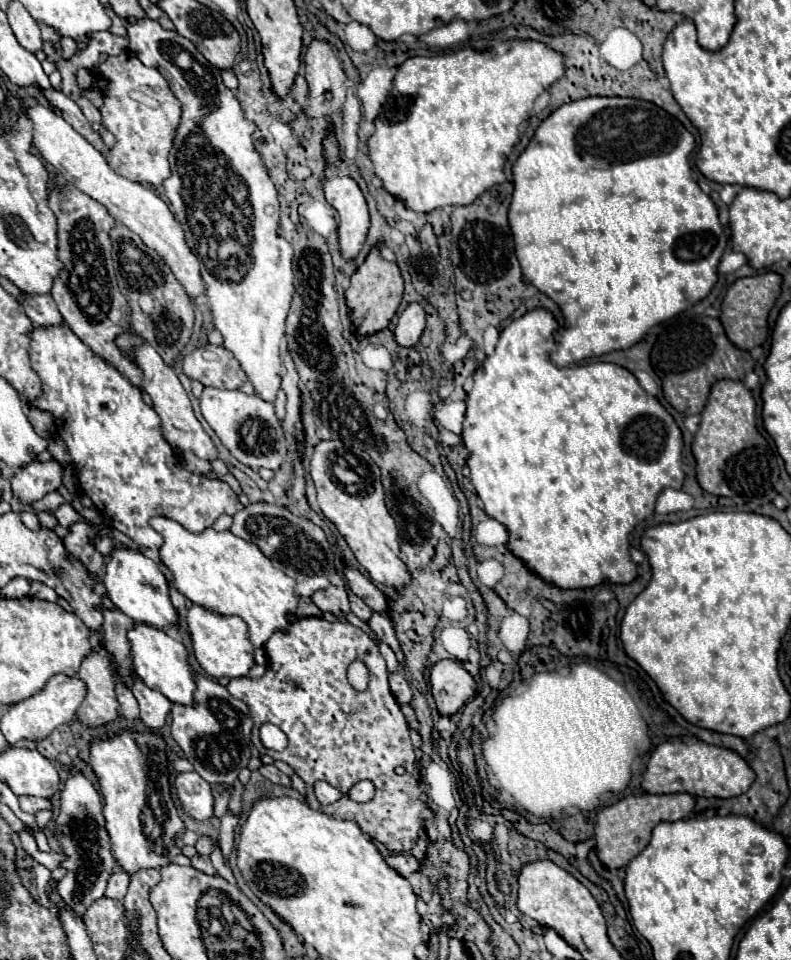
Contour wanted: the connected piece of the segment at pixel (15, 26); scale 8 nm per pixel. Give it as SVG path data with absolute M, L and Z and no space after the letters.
M11 1L7 13L7 21L17 37L17 41L29 49L31 53L35 53L37 49L43 47L43 39L41 39L41 31L37 21L27 13L27 9L23 9L23 5L19 5L19 1Z

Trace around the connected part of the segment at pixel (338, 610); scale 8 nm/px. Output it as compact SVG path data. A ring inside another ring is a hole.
M331 585L329 589L321 589L317 593L313 593L313 603L321 609L321 611L329 611L335 617L345 617L351 613L349 609L349 599L347 599L347 591L343 585Z

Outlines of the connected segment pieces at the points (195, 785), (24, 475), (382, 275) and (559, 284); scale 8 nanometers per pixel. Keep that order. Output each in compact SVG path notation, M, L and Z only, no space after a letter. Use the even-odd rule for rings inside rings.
M195 771L191 773L179 773L177 781L177 795L183 803L183 809L195 817L195 819L209 819L213 817L213 791L211 785Z
M35 461L17 471L17 475L11 479L11 487L23 503L33 503L43 499L47 493L57 491L61 485L61 477L63 467L59 461Z
M377 243L369 255L365 257L363 265L357 267L357 271L351 275L351 285L345 291L347 297L347 305L351 309L351 321L353 321L353 329L359 335L371 335L377 333L381 329L385 329L391 321L391 317L395 315L401 297L403 297L403 277L401 271L397 267L397 263L393 261L385 261L381 257L381 249L385 245Z
M587 97L567 105L561 105L553 111L535 131L535 137L527 145L527 149L517 159L513 167L513 201L509 207L509 223L515 237L515 251L523 269L525 281L539 287L553 301L559 303L567 325L561 333L557 349L551 353L551 361L559 367L579 363L589 357L599 357L609 351L627 349L641 341L641 337L657 323L663 323L697 301L705 299L713 285L717 283L717 265L725 247L729 245L729 231L719 221L719 211L709 195L701 191L697 181L693 179L693 171L689 165L689 155L693 153L697 141L693 133L665 109L635 97Z

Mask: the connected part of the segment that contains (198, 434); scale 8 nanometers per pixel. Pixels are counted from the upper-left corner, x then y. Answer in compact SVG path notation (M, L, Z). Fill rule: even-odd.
M135 333L131 335L119 335L115 339L117 347L127 353L133 349L133 357L137 361L137 365L143 369L143 391L151 397L153 401L153 407L155 407L155 413L161 417L161 423L163 423L163 437L167 439L167 443L175 449L175 451L193 451L197 457L201 459L207 459L207 461L213 461L219 457L211 437L205 433L205 429L201 427L201 423L197 421L195 413L193 413L193 407L191 407L191 401L189 401L189 395L187 391L183 389L181 381L177 379L173 367L165 365L163 359L159 357L159 353L141 337L137 337Z

